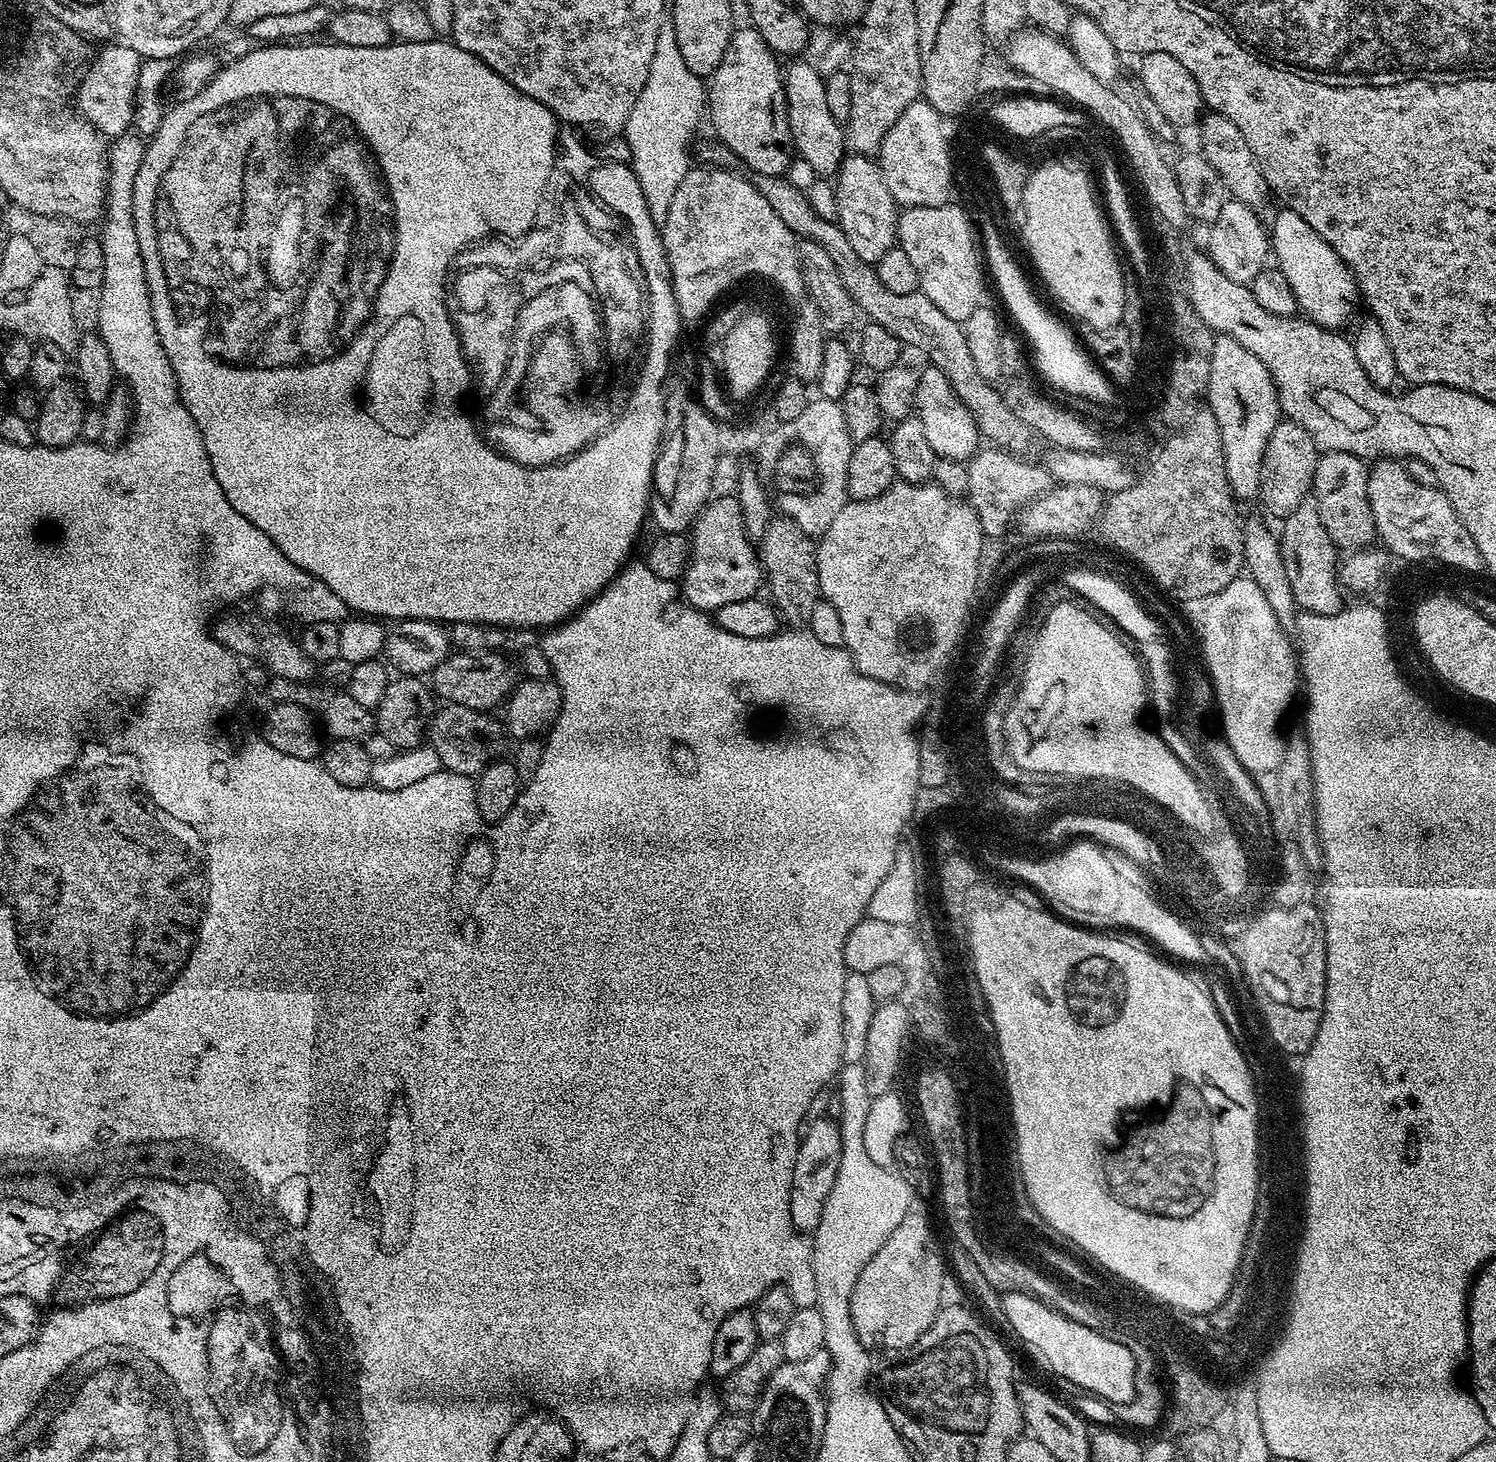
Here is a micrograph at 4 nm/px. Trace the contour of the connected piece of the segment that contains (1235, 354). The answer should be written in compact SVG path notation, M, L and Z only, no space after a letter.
M1217 335L1210 362L1207 398L1207 407L1211 408L1218 422L1232 494L1240 502L1255 501L1260 495L1260 475L1266 442L1270 442L1270 434L1274 434L1282 419L1279 395L1270 371L1242 343L1236 342L1232 337Z

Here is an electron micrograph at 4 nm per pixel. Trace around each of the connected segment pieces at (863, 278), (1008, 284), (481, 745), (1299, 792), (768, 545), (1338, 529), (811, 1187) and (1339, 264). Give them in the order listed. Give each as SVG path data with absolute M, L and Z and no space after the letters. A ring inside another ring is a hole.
M756 174L751 177L751 182L797 238L818 242L818 246L822 246L826 254L830 254L834 266L838 266L838 274L850 298L863 315L864 312L868 315L867 319L871 323L886 326L886 330L890 330L890 334L894 334L894 338L898 338L909 349L917 348L918 351L925 352L928 355L927 363L946 374L958 398L970 410L985 441L1003 451L1024 454L1028 443L1034 440L1033 433L1021 420L1014 418L1014 414L1010 414L1010 406L1006 406L1003 395L999 391L995 392L992 389L995 387L978 374L978 366L974 366L974 358L970 355L970 345L966 343L961 321L946 318L946 314L942 314L942 310L938 310L938 306L934 306L934 302L930 302L930 298L926 298L919 290L910 294L893 294L891 290L886 290L886 286L882 286L882 281L878 279L875 267L862 262L862 258L854 254L854 246L850 246L850 238L846 238L839 223L818 218L818 214L814 214L814 206L810 206L807 192L797 190L784 176Z
M984 234L980 236L980 246L984 264L989 277L994 278L1001 300L1008 308L1009 314L1028 338L1034 358L1041 374L1056 388L1072 395L1086 399L1094 404L1097 400L1114 400L1114 387L1105 382L1103 372L1096 365L1091 355L1070 331L1038 300L1024 276L1023 270L1014 260L1003 237Z
M445 703L429 723L428 740L441 758L445 772L462 774L469 778L479 777L487 764L501 755L506 741L506 729L495 715L466 706ZM440 712L440 713L439 713Z
M1297 732L1287 737L1283 758L1271 777L1263 777L1259 783L1262 796L1266 799L1268 812L1271 814L1271 835L1279 843L1294 841L1304 856L1306 865L1311 871L1319 871L1323 867L1320 837L1315 822L1315 800L1312 788L1312 755L1309 752L1307 737Z
M783 514L771 517L765 536L758 544L758 555L763 575L770 588L770 600L781 621L792 626L800 626L807 621L810 610L814 610L816 601L821 599L818 570L816 569L816 545L813 537Z
M1324 452L1316 461L1311 495L1316 501L1322 526L1326 526L1326 534L1330 534L1337 549L1356 550L1377 539L1368 497L1368 469L1369 465L1360 457L1345 452Z
M830 1119L814 1120L807 1125L794 1162L790 1214L796 1227L805 1234L815 1233L818 1222L822 1222L822 1210L826 1198L830 1198L830 1190L834 1190L834 1178L838 1178L838 1166L842 1162L840 1125L835 1119Z
M1286 207L1270 220L1270 252L1274 257L1275 267L1286 274L1290 290L1294 290L1296 307L1308 320L1319 324L1321 328L1344 330L1344 327L1355 321L1356 307L1361 307L1360 285L1352 274L1348 263L1294 210Z

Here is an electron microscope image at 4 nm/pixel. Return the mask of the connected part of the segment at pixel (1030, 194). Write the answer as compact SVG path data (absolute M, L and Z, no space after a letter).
M1062 166L1034 172L1032 184L1023 196L1023 212L1024 244L1028 247L1028 256L1037 274L1044 279L1049 294L1060 303L1061 310L1069 317L1084 316L1084 320L1100 324L1100 328L1104 328L1104 324L1112 324L1112 320L1120 316L1120 301L1124 299L1126 291L1124 272L1116 257L1118 248L1114 236L1104 236L1105 224L1100 224L1100 216L1096 216L1096 204L1092 204L1092 192L1088 192L1084 176L1068 172L1068 168Z

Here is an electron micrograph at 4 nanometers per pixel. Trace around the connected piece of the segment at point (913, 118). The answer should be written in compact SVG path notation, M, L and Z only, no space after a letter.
M924 98L906 108L902 118L886 134L878 153L880 172L897 205L904 208L937 208L949 203L954 192L954 160L948 157L945 121Z

